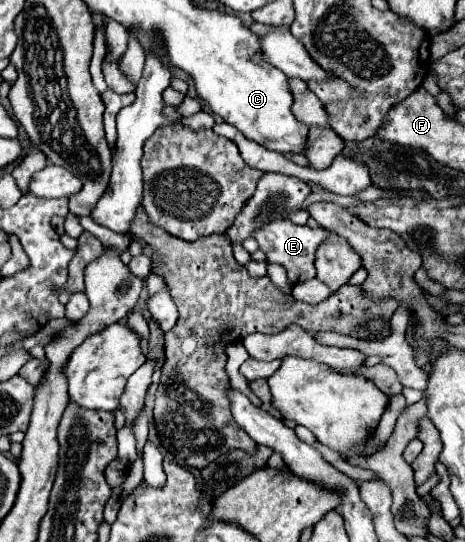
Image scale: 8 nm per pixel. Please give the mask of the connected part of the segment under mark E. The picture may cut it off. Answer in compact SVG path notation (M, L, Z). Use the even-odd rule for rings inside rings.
M276 219L270 225L264 225L262 229L258 229L254 233L254 239L258 241L260 249L266 253L266 261L268 263L278 263L286 269L288 273L288 281L290 285L296 285L298 281L308 281L312 277L316 277L316 269L314 269L314 251L318 249L318 245L324 241L324 231L322 227L308 227L308 225L294 225L286 219Z

